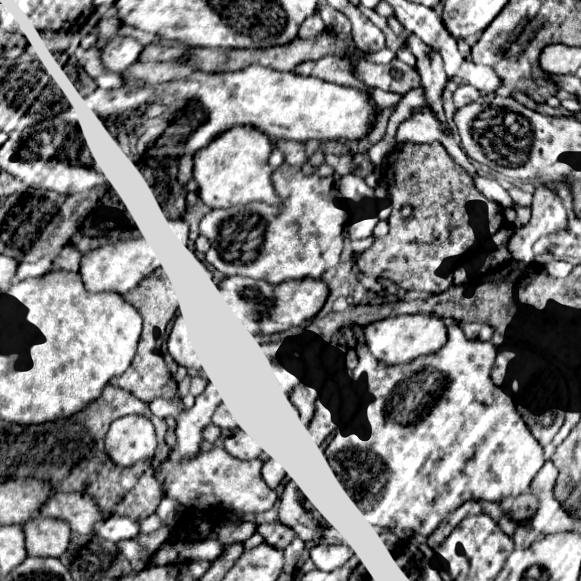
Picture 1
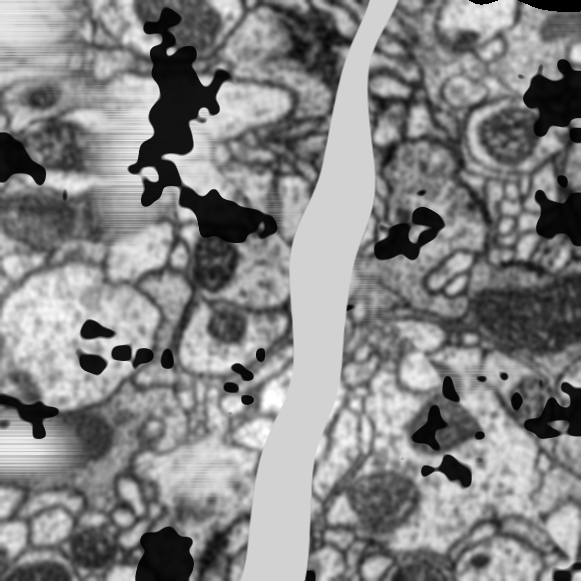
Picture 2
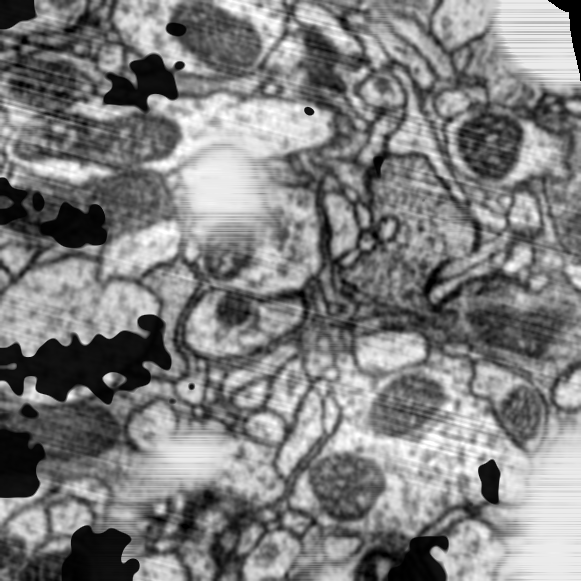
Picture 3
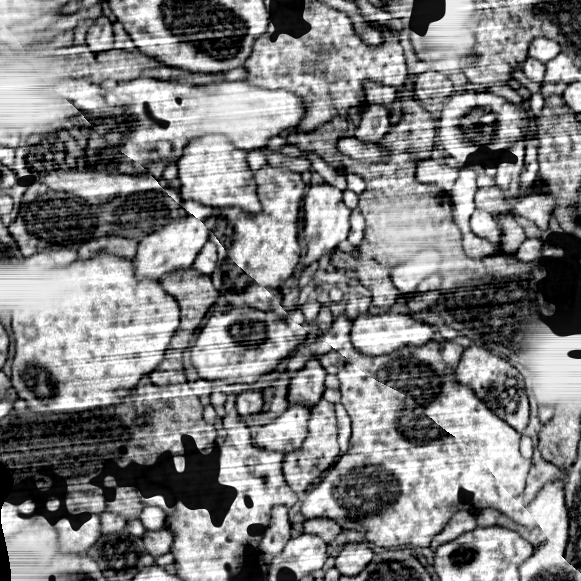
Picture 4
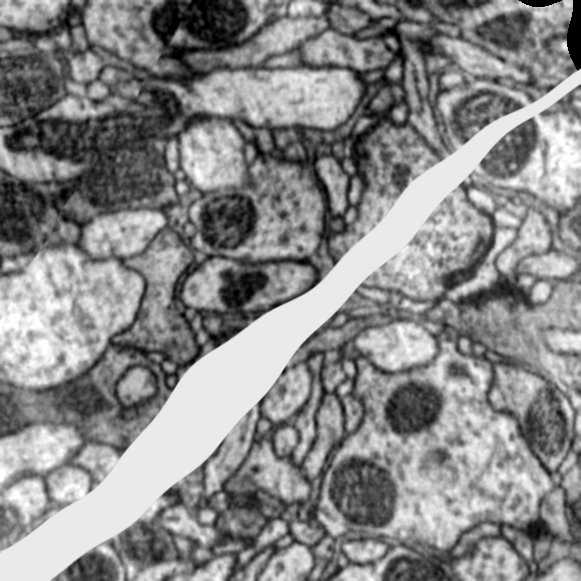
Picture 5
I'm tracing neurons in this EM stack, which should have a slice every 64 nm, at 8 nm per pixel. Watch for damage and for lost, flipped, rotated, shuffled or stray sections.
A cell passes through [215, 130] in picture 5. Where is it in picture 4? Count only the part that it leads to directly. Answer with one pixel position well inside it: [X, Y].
[212, 171]

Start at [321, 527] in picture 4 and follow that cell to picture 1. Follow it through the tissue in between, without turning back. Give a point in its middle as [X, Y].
[279, 535]

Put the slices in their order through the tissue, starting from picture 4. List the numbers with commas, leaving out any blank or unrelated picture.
4, 2, 3, 1, 5

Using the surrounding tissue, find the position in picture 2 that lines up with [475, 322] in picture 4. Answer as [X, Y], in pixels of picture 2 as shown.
[500, 326]

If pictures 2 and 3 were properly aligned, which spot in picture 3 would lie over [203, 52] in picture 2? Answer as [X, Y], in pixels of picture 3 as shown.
[245, 73]

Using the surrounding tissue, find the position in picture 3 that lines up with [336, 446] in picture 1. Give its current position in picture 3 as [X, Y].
[322, 457]

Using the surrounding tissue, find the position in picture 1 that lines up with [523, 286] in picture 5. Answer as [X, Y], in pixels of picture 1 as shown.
[535, 269]

